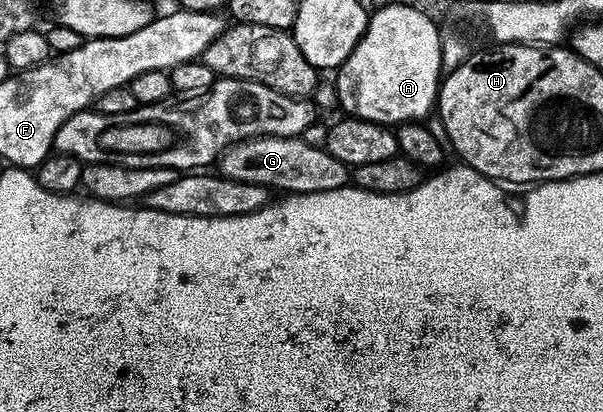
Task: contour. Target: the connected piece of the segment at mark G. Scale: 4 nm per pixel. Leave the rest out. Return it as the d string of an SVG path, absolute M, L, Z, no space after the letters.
M256 136L250 140L238 140L219 157L220 175L232 180L258 184L270 190L282 188L285 194L322 192L344 188L350 183L350 165L339 162L324 148L309 146L296 136Z

